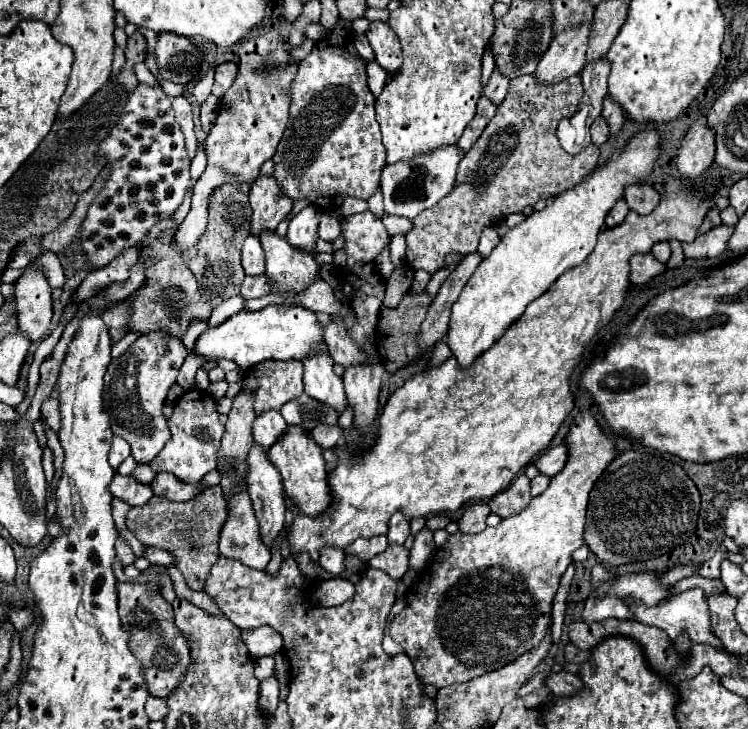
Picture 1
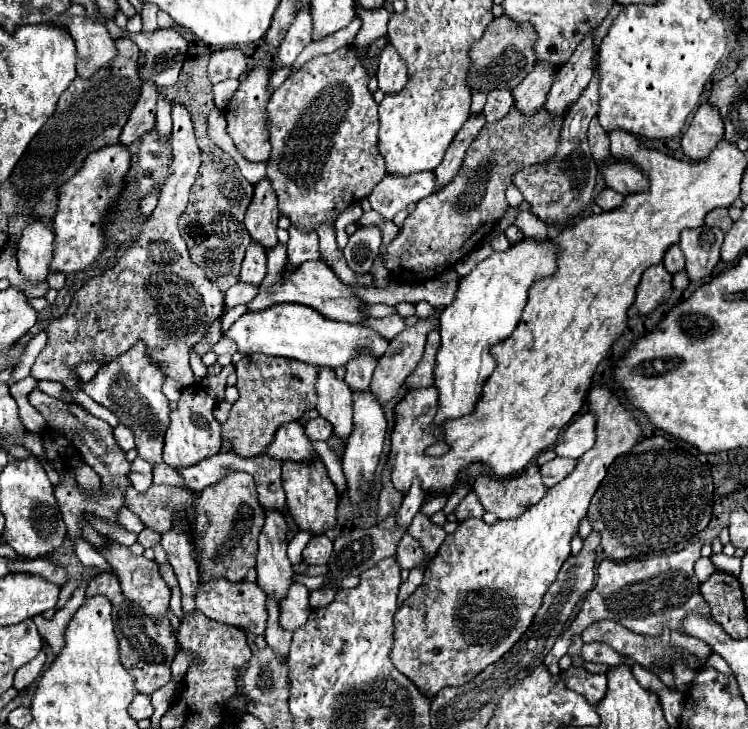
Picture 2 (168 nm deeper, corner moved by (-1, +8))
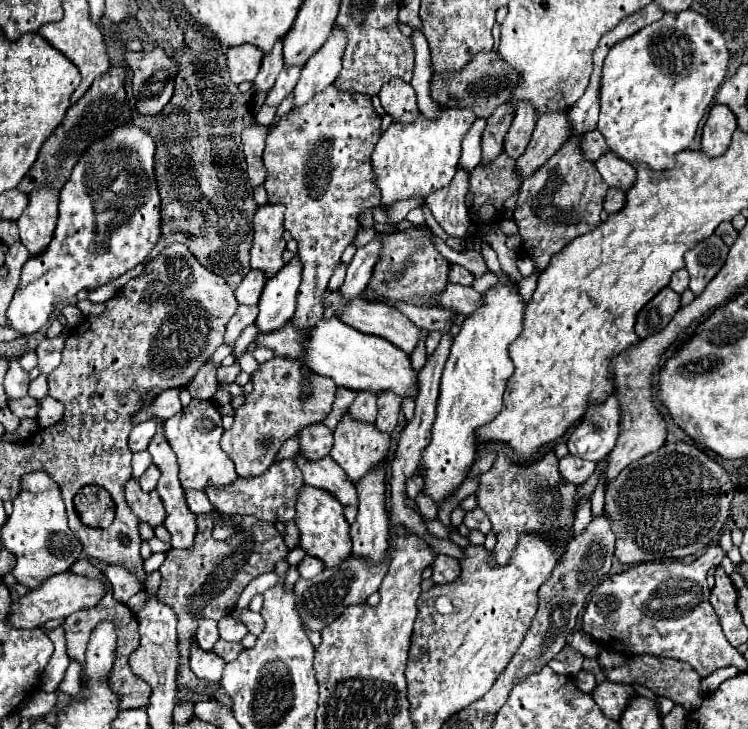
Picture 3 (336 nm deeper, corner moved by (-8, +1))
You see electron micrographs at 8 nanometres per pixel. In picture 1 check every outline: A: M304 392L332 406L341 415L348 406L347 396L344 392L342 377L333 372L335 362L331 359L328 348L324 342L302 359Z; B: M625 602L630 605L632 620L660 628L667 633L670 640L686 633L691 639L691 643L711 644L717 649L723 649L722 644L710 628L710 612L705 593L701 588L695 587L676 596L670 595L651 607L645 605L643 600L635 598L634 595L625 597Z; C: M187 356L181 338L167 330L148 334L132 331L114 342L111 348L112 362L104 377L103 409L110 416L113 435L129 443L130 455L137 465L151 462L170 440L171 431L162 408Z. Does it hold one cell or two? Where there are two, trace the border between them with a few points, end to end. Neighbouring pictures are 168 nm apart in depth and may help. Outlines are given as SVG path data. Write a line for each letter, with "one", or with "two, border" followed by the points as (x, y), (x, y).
A: one
B: one
C: two, border (142, 334), (124, 353), (112, 360)

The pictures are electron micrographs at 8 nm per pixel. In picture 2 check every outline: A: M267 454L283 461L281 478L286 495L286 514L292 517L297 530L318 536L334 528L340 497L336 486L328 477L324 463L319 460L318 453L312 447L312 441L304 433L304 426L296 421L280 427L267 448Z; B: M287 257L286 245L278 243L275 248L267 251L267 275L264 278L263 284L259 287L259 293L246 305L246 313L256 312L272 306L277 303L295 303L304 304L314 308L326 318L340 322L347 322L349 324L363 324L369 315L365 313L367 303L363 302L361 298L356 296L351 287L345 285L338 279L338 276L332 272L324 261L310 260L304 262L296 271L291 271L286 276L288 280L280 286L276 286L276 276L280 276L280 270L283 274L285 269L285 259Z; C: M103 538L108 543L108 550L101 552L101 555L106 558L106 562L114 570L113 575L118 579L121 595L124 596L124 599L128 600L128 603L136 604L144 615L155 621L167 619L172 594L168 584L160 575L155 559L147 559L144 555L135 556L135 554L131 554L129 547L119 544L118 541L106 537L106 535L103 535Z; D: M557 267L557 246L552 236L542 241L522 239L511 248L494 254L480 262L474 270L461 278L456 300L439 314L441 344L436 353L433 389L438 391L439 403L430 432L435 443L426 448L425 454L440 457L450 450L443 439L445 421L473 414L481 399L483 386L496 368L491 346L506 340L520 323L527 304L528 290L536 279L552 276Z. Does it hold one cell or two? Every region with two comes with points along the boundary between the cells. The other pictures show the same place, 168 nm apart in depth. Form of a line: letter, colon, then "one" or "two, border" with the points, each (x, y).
A: two, border (318, 459), (307, 462), (289, 459), (283, 461)
B: one
C: one
D: one

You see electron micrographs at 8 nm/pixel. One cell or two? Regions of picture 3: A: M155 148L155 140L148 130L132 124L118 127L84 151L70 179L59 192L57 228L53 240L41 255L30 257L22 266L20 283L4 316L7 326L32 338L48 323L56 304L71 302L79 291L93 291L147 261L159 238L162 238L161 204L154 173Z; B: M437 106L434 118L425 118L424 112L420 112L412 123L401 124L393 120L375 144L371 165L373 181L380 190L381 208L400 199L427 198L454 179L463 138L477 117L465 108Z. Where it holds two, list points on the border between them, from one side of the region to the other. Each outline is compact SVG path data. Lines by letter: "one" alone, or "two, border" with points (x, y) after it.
A: one
B: one

